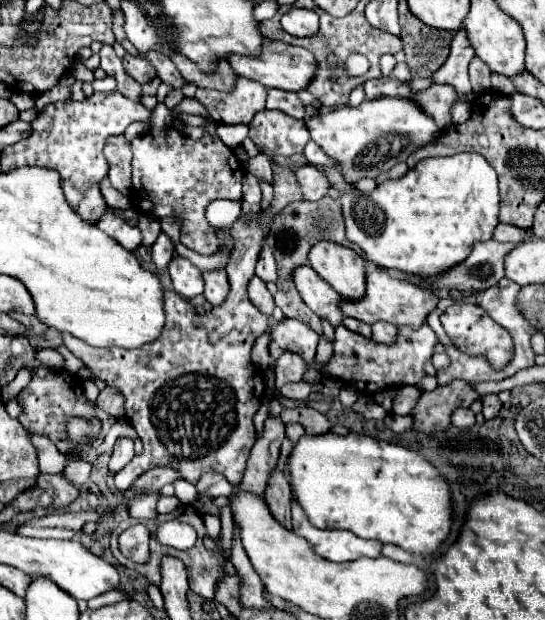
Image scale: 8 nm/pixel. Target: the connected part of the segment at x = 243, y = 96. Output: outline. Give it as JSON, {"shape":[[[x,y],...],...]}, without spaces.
{"shape":[[[243,76],[237,78],[235,88],[231,94],[227,94],[227,98],[223,94],[221,98],[215,98],[207,88],[197,88],[195,94],[195,98],[205,106],[207,114],[219,124],[249,124],[255,112],[265,108],[265,96],[267,92],[263,84]]]}

